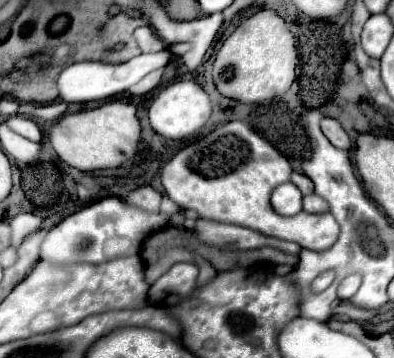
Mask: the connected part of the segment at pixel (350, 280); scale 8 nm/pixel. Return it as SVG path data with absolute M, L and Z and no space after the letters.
M351 274L347 276L343 282L341 282L341 288L339 288L339 300L349 300L361 286L361 276L359 274Z

